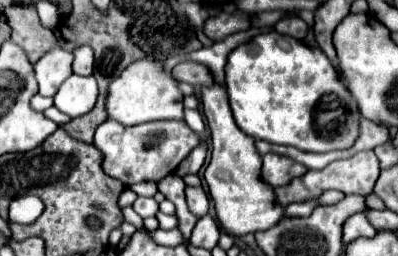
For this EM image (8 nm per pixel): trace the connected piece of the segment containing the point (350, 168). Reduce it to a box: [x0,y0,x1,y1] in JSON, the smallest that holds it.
[277,150,381,208]

